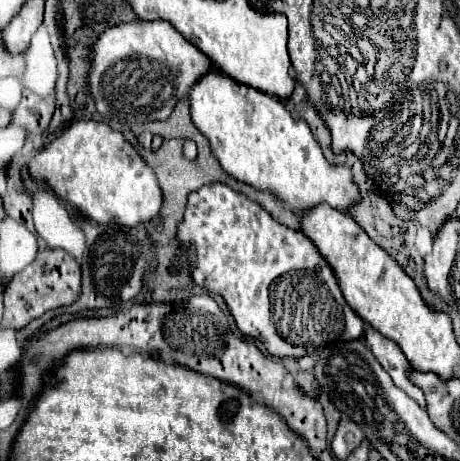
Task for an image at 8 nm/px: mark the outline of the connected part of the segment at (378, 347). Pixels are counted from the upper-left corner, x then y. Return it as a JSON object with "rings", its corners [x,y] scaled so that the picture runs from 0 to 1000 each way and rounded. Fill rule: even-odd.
{"rings":[[[811,709],[793,714],[793,744],[807,753],[811,770],[824,779],[824,787],[837,796],[837,805],[846,805],[854,831],[876,844],[893,866],[902,866],[920,887],[924,887],[924,857],[920,848],[889,822],[889,805],[898,800],[893,787],[880,779],[876,761],[863,753],[863,744],[854,744],[850,735],[833,731],[824,718],[815,718]]]}

